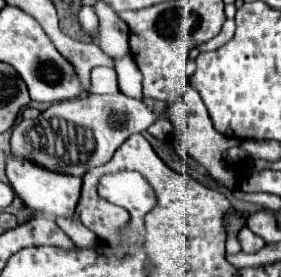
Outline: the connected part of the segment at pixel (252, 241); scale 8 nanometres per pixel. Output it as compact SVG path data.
M249 227L241 229L241 233L239 233L239 241L241 241L241 247L243 247L245 253L257 253L261 247L265 247L265 241L259 239Z

